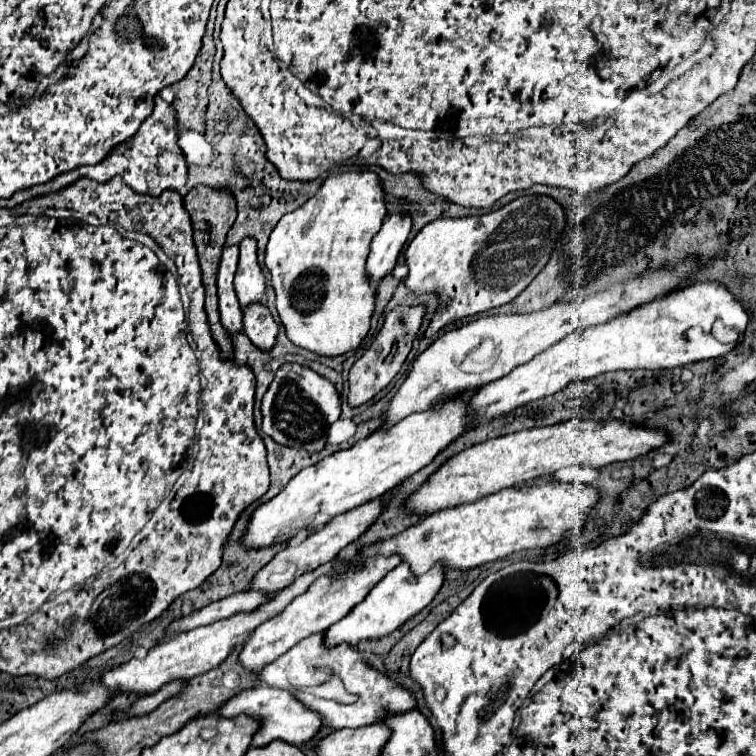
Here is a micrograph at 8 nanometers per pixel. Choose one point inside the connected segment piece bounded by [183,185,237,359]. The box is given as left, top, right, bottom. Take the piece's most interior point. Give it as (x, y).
(212, 212)

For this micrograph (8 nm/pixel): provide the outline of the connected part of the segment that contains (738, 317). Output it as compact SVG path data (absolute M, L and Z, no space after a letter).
M707 281L679 287L649 303L643 303L627 313L613 317L607 323L589 327L585 331L573 331L573 335L561 339L553 347L535 355L529 363L519 365L503 379L483 385L473 395L475 423L483 419L501 417L515 407L531 403L535 399L561 391L567 383L577 379L591 379L607 371L637 371L637 369L673 369L687 363L721 357L729 351L729 345L719 343L711 335L715 319L721 319L727 327L747 329L749 311L723 283Z

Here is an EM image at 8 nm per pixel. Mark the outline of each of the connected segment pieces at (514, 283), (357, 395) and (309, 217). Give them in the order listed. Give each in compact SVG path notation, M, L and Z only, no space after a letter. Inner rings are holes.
M525 195L485 215L437 219L425 225L405 251L409 273L403 281L413 295L435 293L439 297L439 307L425 329L425 337L453 321L513 301L543 269L563 227L561 205L545 195Z
M423 305L419 307L395 307L387 317L385 323L381 327L381 331L377 333L375 341L371 343L371 347L365 351L363 357L359 357L351 371L349 371L349 395L347 395L347 403L351 407L359 407L363 403L367 403L369 399L373 399L381 389L385 389L395 375L399 373L407 353L411 351L411 343L419 331L421 319L423 319Z
M371 171L363 173L331 173L317 195L303 207L281 217L267 243L265 265L273 277L277 293L277 313L293 345L317 355L337 357L359 347L369 331L375 307L375 287L365 273L371 239L379 233L387 215L379 177Z

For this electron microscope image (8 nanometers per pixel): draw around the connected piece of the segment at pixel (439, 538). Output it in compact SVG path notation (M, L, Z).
M551 481L545 485L533 485L527 491L509 487L475 503L437 511L395 537L363 547L363 555L397 553L403 561L411 563L411 571L415 575L423 575L437 561L449 569L473 569L523 549L553 547L569 531L573 535L581 535L599 499L599 491L585 483Z

